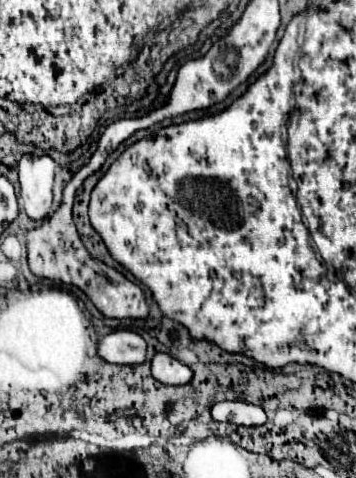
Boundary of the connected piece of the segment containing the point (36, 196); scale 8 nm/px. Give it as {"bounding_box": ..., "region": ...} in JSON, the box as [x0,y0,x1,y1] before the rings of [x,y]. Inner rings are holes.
{"bounding_box":[19,153,57,219],"region":[[[25,153],[19,159],[19,183],[25,211],[31,219],[43,219],[51,209],[51,189],[57,163],[49,155]]]}

